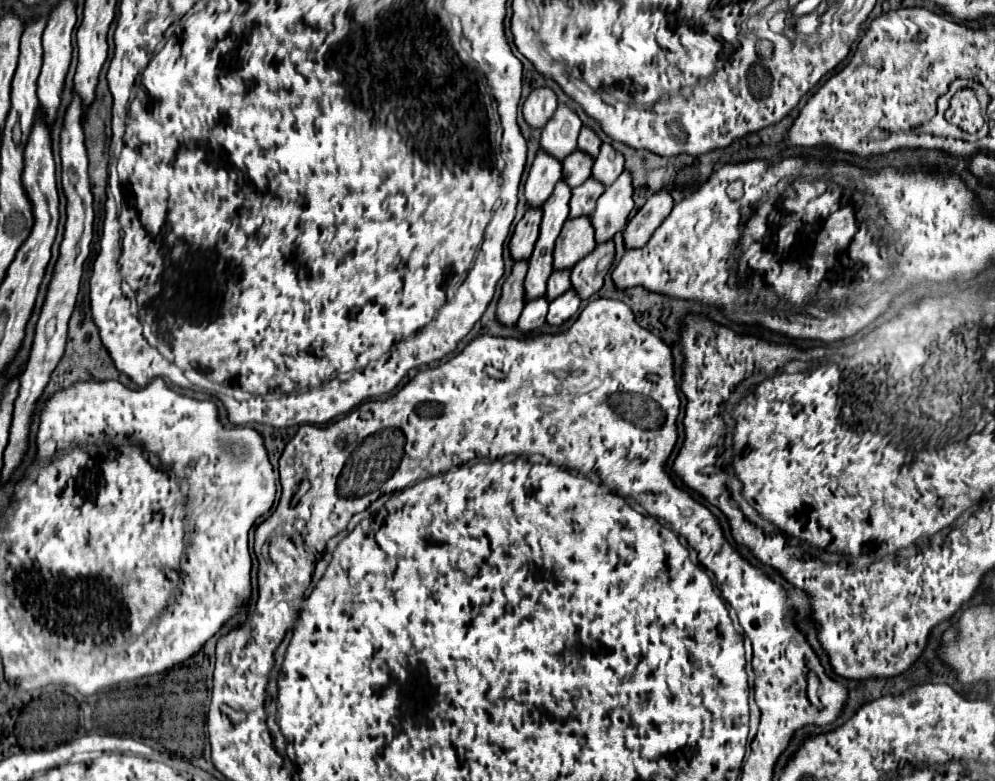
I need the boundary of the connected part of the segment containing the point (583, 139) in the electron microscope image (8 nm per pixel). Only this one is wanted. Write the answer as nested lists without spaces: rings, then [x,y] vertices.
[[[582,128],[580,132],[580,138],[578,138],[578,150],[596,158],[598,156],[598,150],[600,150],[600,138],[590,130],[590,128]]]

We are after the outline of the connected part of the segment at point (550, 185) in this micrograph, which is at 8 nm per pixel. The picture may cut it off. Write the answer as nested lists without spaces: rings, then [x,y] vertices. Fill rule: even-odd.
[[[540,150],[530,168],[526,186],[524,186],[526,204],[532,208],[542,208],[544,202],[548,200],[548,196],[552,194],[556,182],[560,180],[560,176],[562,176],[560,160],[548,156],[546,152]]]

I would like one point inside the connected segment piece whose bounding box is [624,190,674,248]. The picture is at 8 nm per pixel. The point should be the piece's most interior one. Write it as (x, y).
(639, 230)

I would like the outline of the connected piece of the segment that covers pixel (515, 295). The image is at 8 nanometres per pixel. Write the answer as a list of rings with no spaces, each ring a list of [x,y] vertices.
[[[516,262],[510,276],[502,284],[502,294],[496,308],[496,320],[502,326],[516,326],[518,316],[524,308],[524,276],[528,262]]]

